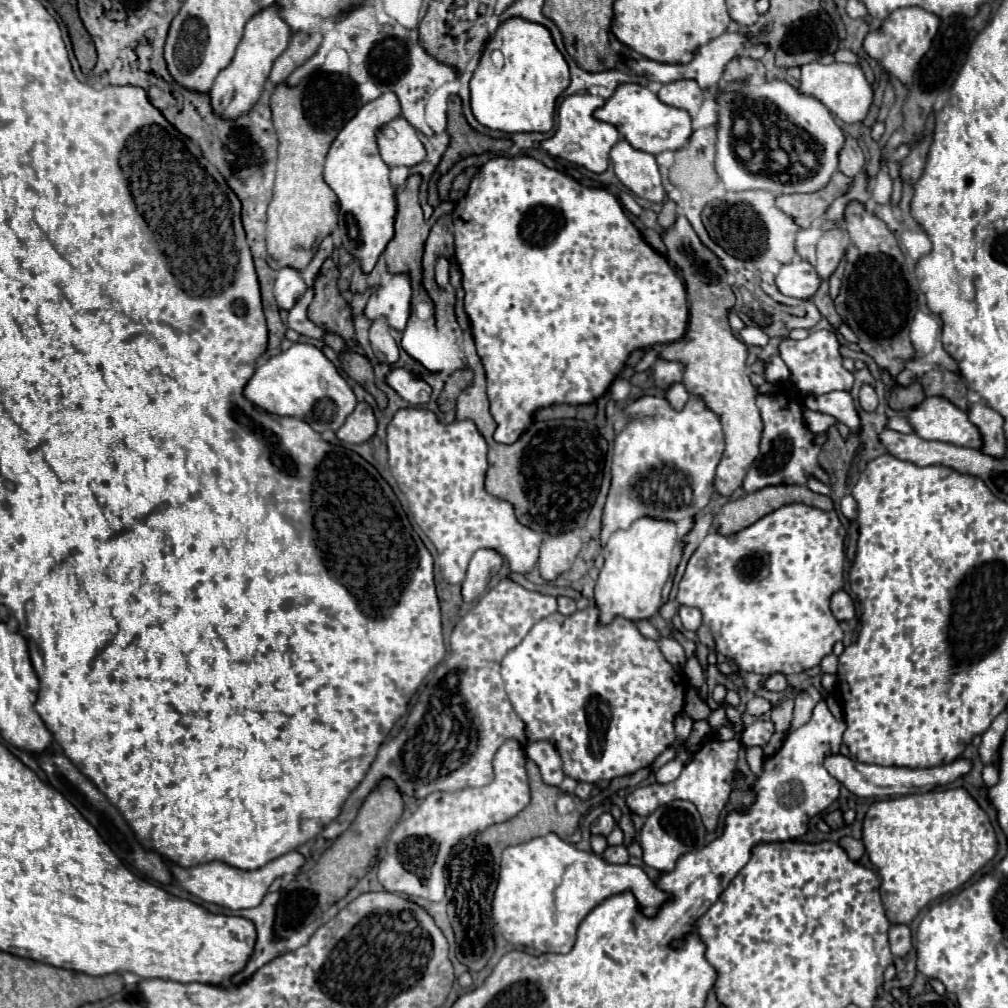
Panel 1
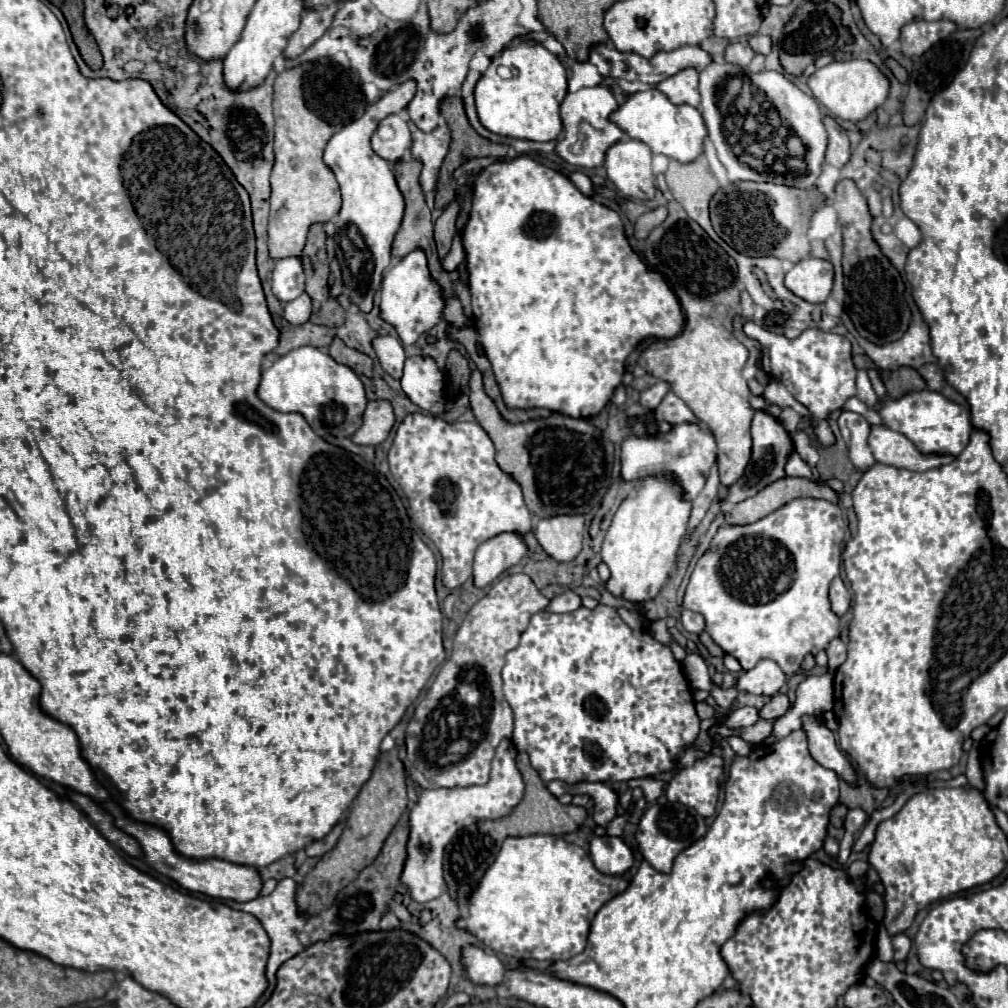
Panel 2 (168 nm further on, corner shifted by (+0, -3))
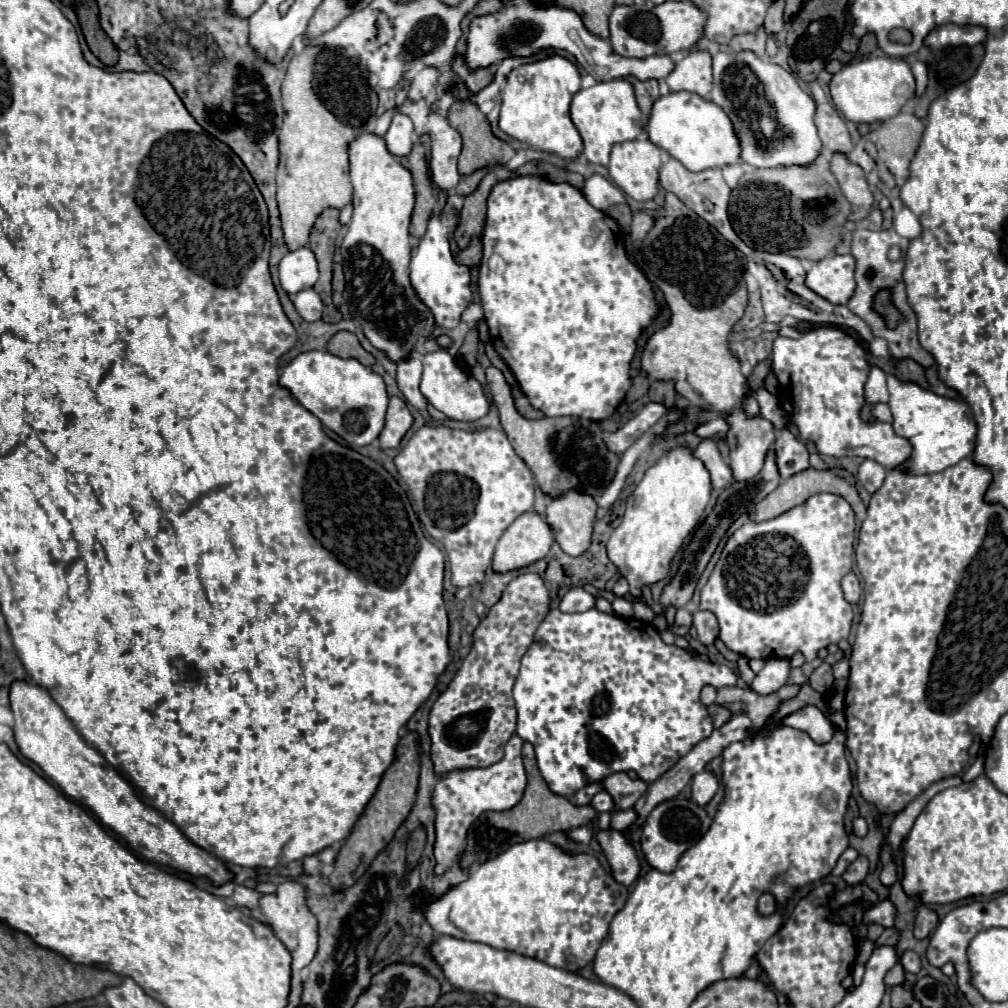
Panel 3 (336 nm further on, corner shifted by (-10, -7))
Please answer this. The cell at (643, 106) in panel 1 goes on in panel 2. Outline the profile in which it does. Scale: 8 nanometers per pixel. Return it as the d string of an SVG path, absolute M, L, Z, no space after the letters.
M658 88L630 94L628 100L610 114L610 120L630 138L648 144L654 154L664 154L678 162L692 162L702 154L706 126L700 112L688 104L672 104Z

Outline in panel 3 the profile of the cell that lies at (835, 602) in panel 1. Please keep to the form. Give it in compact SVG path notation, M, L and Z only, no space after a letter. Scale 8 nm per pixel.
M848 572L844 578L842 578L842 590L844 590L844 598L850 602L850 604L856 604L860 600L860 582L856 578L854 572Z

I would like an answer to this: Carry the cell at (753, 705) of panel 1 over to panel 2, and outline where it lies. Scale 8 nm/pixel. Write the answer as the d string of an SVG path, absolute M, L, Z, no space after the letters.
M742 706L742 708L736 708L734 712L728 714L726 718L726 726L736 730L736 728L744 728L744 726L752 726L760 720L760 714L758 714L758 708L754 706Z

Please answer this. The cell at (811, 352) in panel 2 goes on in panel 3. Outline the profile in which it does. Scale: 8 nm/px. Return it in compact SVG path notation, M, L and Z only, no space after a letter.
M834 326L804 332L796 340L778 336L772 350L772 370L780 382L778 400L788 422L798 428L800 440L814 442L818 454L870 458L888 470L910 456L912 446L902 436L896 436L892 424L870 424L860 416L870 364L858 338Z

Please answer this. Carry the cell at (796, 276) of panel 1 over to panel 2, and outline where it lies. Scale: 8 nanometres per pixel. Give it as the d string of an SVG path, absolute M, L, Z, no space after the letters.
M804 258L794 264L790 272L786 272L786 288L794 292L798 298L818 304L824 302L832 290L834 270L828 260Z

